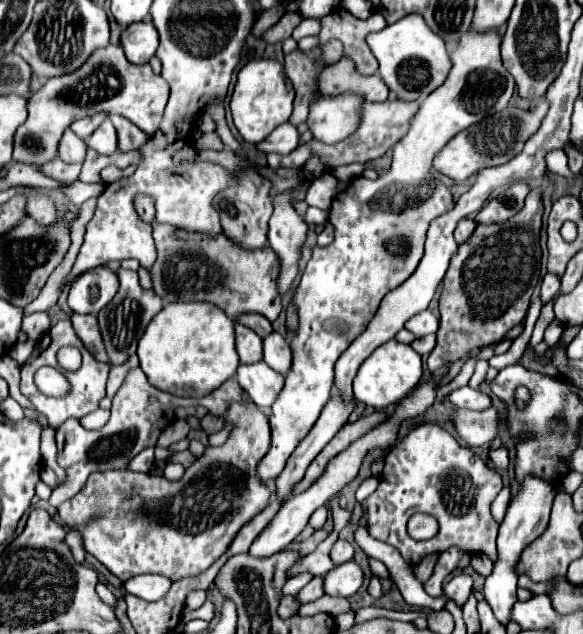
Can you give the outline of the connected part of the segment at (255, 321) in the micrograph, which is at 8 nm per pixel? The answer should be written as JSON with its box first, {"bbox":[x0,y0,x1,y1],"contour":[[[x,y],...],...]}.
{"bbox":[238,314,274,338],"contour":[[[244,314],[242,318],[238,318],[238,322],[242,322],[242,324],[248,326],[248,328],[252,328],[252,330],[254,330],[258,336],[262,336],[262,338],[266,338],[268,334],[274,332],[270,320],[266,320],[266,318],[260,316],[260,314]]]}

